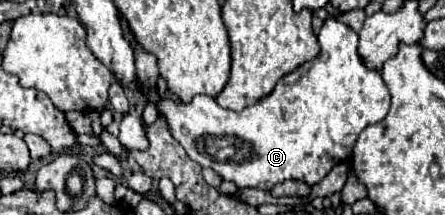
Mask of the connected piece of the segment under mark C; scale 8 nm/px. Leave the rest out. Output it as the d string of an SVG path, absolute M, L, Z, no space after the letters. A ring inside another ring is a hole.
M328 18L322 30L318 32L318 42L322 50L314 60L286 74L282 80L278 80L276 88L268 96L244 108L242 112L226 110L218 106L212 96L204 94L198 94L190 104L160 100L156 92L148 92L146 96L150 102L158 104L160 114L164 114L164 118L168 120L172 136L184 146L188 156L202 168L212 168L224 180L234 182L238 190L246 186L258 190L272 190L272 186L286 180L298 180L308 186L314 186L322 182L336 164L346 162L350 158L358 134L366 126L384 120L390 108L390 92L380 72L368 68L362 56L358 54L358 34L352 28L344 26L334 18Z

